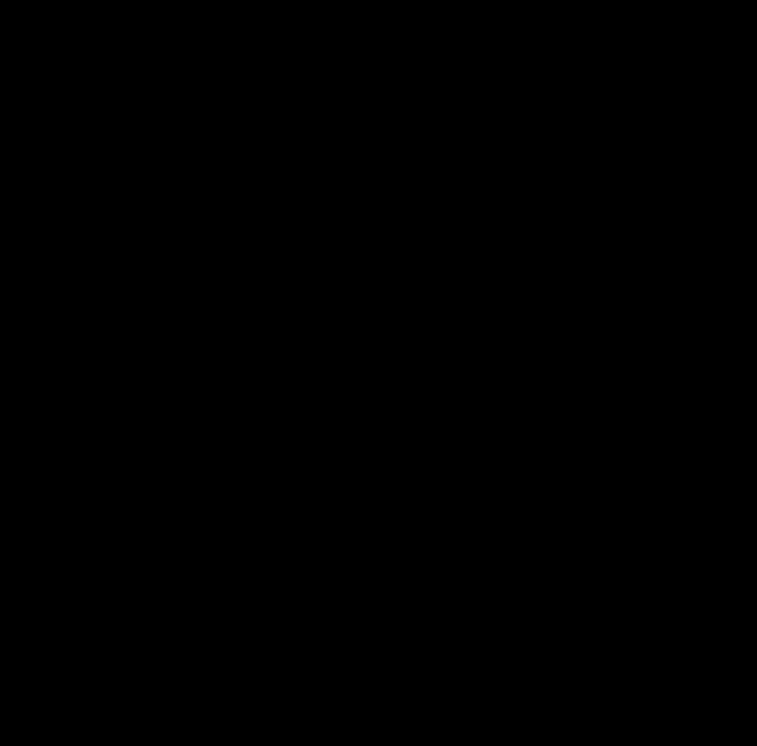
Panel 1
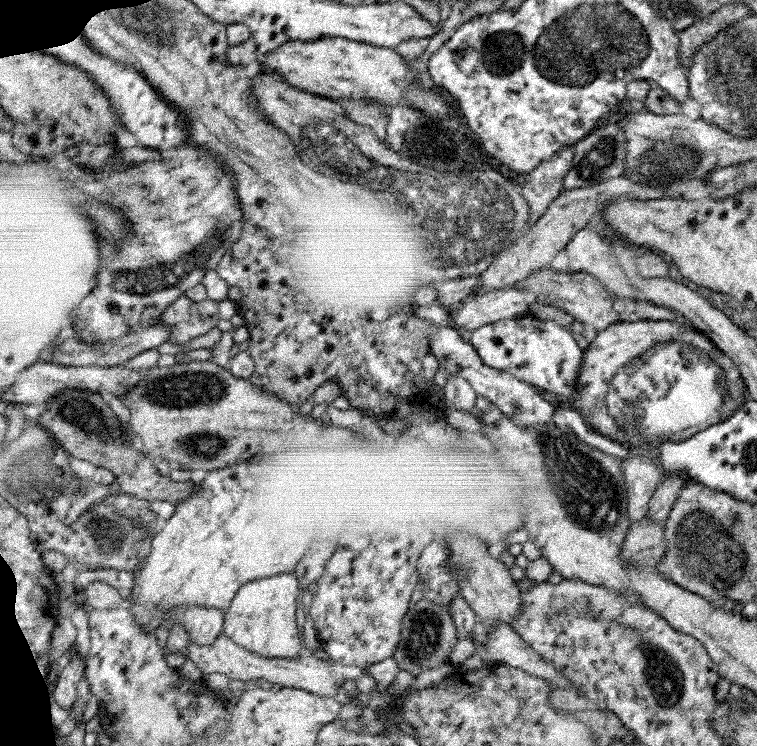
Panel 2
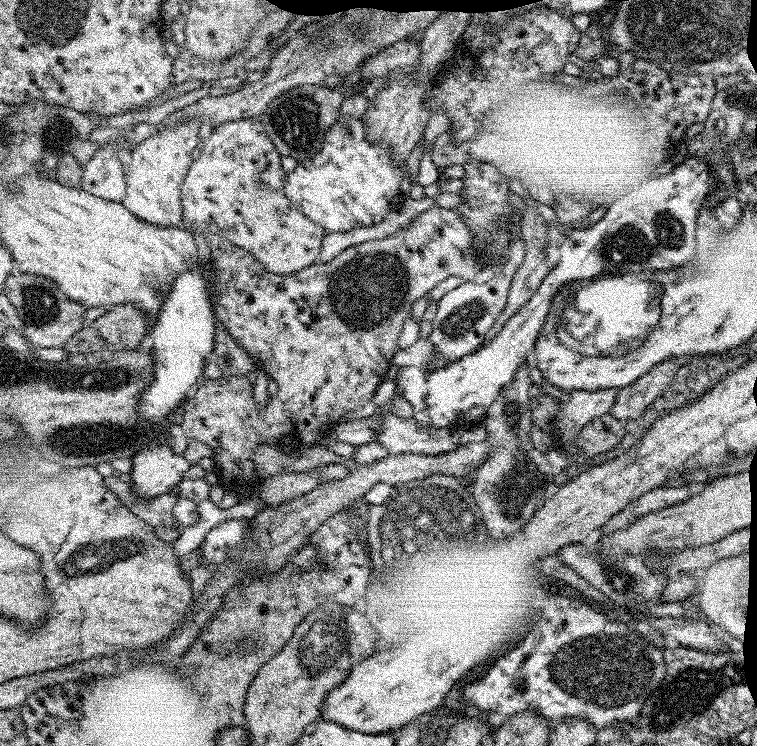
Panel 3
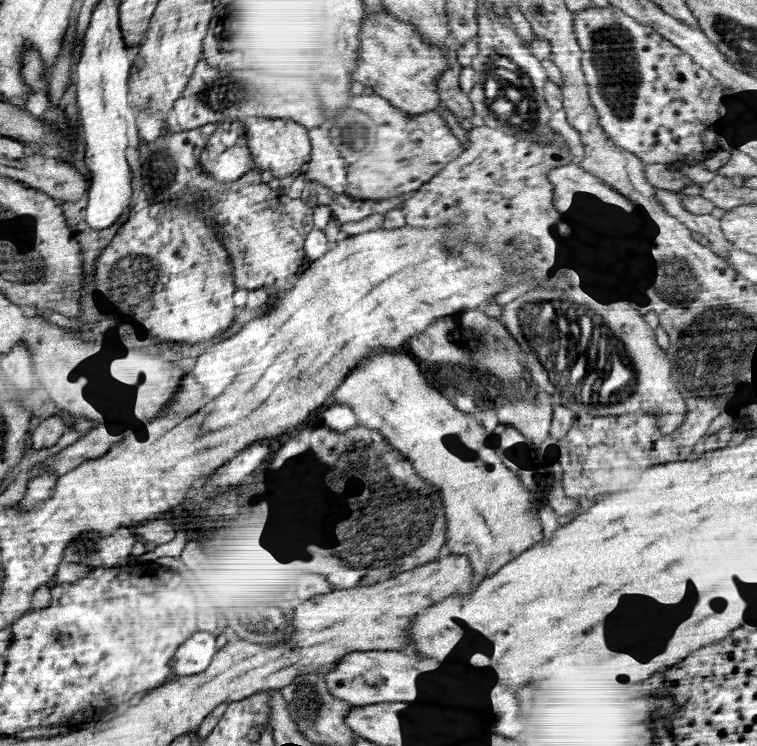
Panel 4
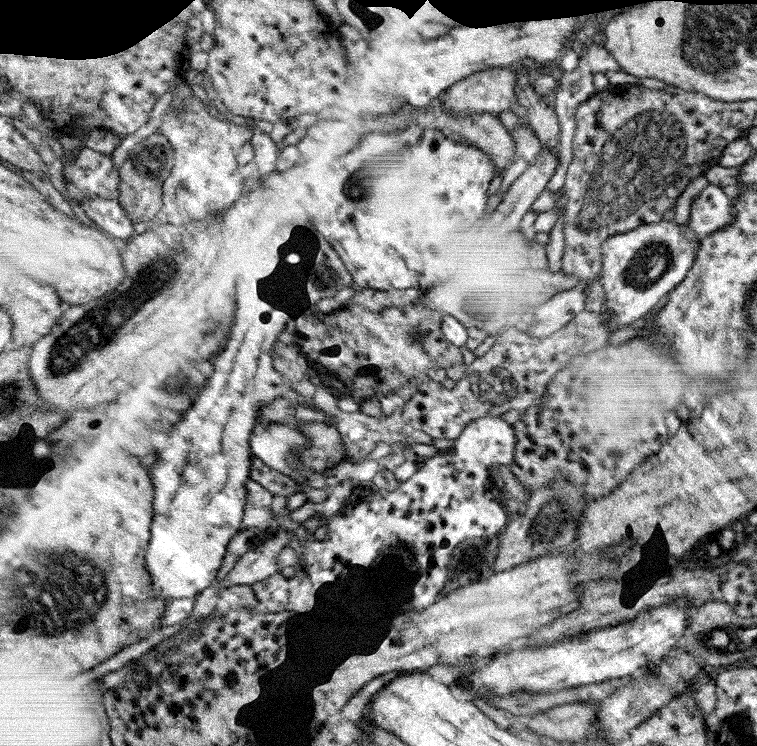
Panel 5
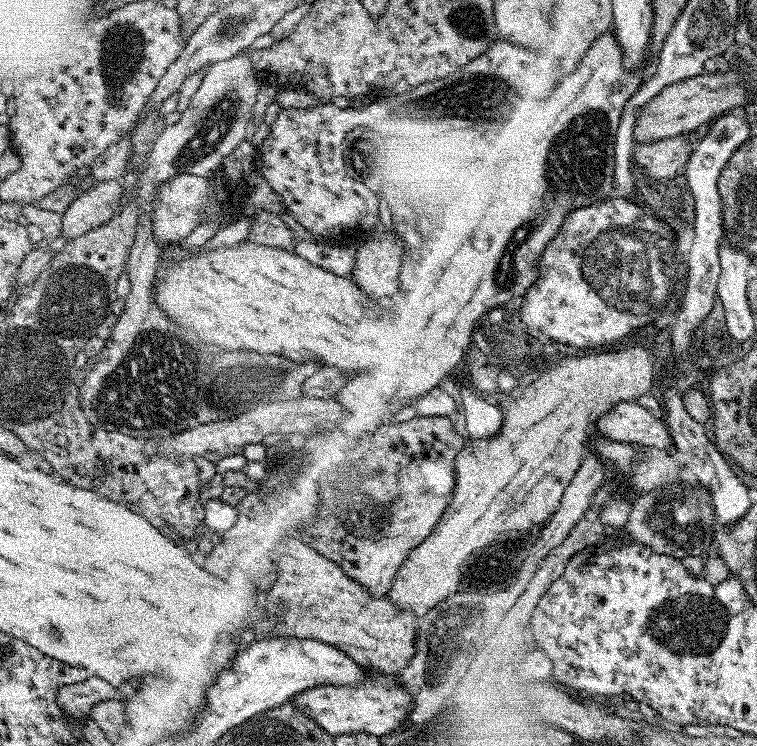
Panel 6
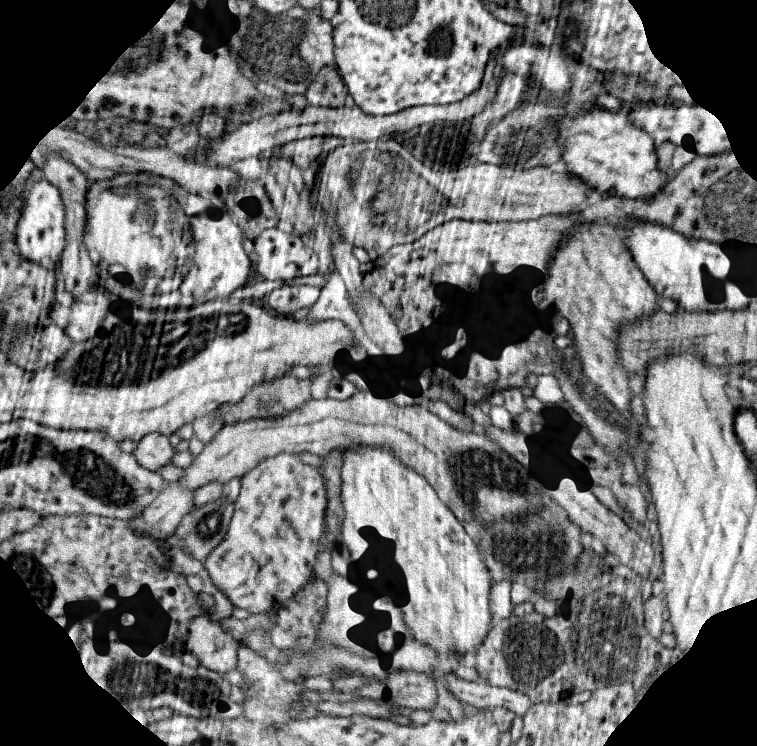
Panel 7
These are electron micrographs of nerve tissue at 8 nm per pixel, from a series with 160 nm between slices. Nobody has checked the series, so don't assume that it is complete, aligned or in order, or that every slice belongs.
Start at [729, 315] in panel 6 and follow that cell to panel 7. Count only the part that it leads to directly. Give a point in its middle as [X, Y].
[41, 236]

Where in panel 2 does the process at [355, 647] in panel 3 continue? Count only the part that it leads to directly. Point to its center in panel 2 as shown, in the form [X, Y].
[369, 112]

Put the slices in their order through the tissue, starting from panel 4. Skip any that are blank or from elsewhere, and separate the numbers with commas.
4, 6, 7, 2, 3, 5

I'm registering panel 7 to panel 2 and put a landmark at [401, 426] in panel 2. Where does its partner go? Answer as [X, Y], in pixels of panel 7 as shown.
[331, 388]

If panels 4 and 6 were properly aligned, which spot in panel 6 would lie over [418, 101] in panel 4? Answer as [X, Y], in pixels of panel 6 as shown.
[310, 116]

